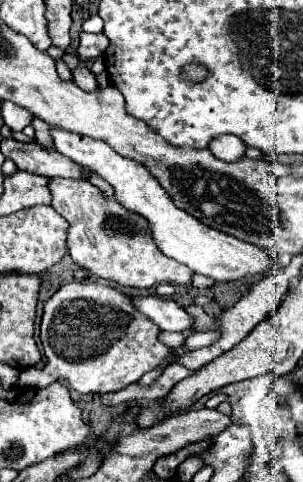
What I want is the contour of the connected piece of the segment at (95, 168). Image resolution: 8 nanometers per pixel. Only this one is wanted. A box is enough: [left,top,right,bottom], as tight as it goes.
[50,127,280,281]

